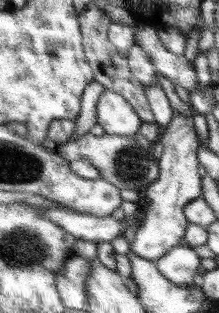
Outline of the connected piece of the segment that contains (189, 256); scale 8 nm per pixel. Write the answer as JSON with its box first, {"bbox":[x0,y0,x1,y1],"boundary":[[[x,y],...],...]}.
{"bbox":[154,246,203,287],"boundary":[[[176,246],[154,261],[162,275],[177,286],[188,287],[199,282],[198,269],[203,254],[187,246]]]}

